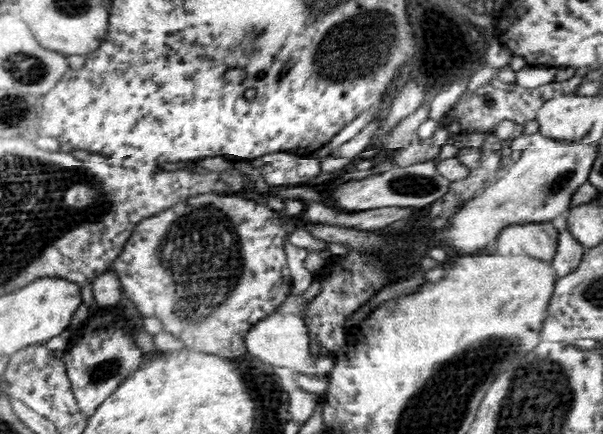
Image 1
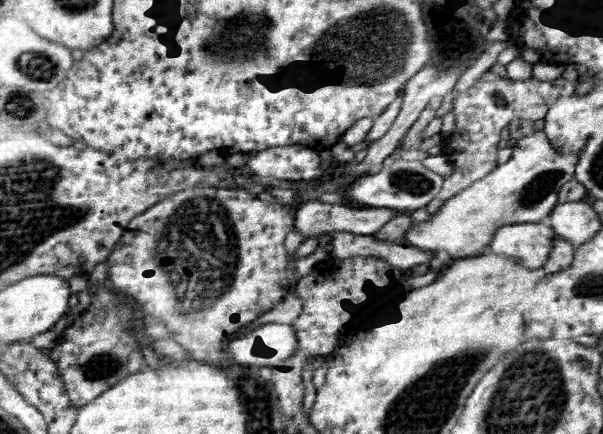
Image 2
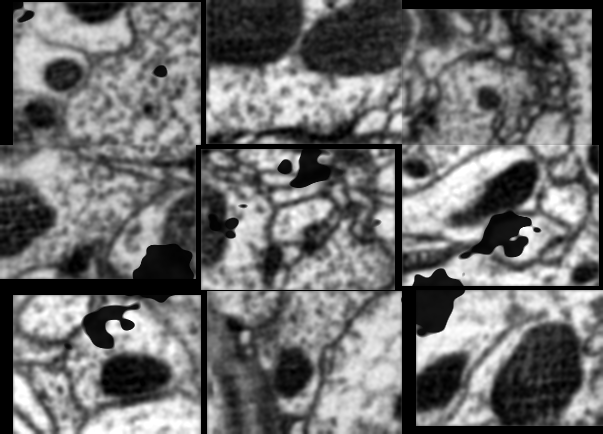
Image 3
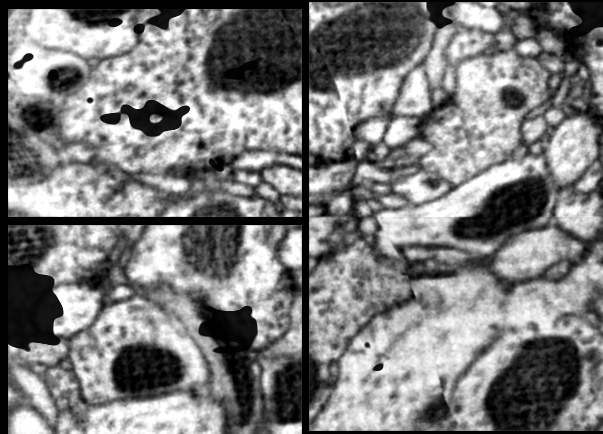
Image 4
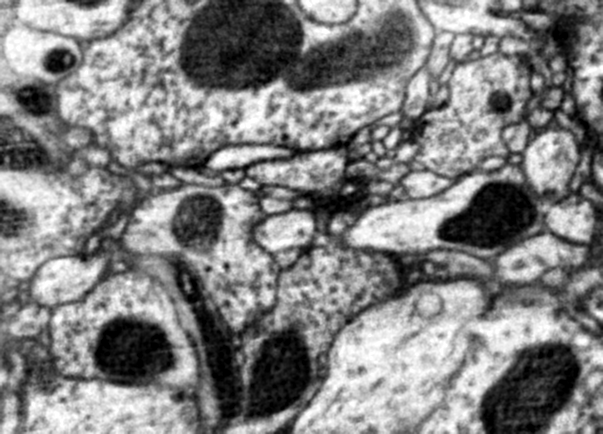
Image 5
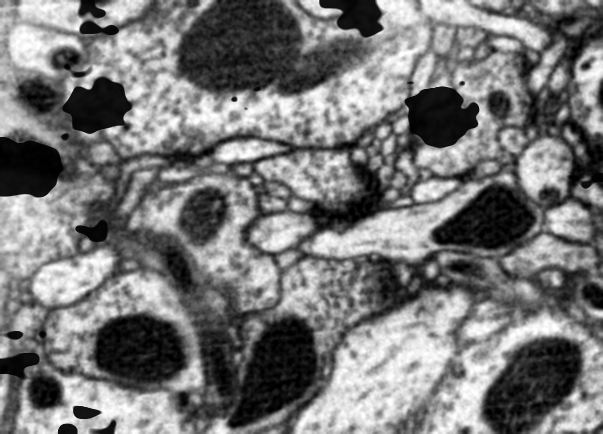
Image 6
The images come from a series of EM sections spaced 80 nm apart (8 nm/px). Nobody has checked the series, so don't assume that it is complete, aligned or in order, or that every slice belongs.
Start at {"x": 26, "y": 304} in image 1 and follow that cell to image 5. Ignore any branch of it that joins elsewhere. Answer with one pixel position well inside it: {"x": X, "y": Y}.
{"x": 68, "y": 279}

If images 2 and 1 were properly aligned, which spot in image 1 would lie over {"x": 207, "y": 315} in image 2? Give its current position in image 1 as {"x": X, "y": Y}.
{"x": 214, "y": 311}

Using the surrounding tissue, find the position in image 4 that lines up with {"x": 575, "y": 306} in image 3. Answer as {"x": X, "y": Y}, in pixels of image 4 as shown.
{"x": 567, "y": 321}

